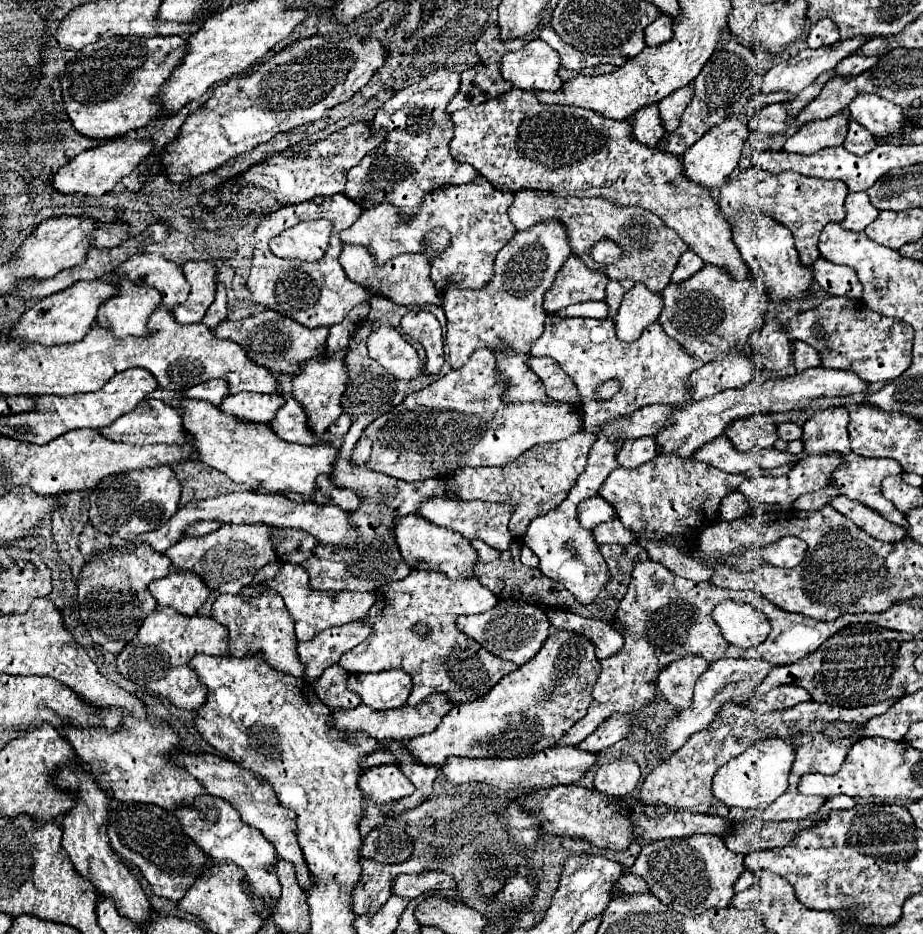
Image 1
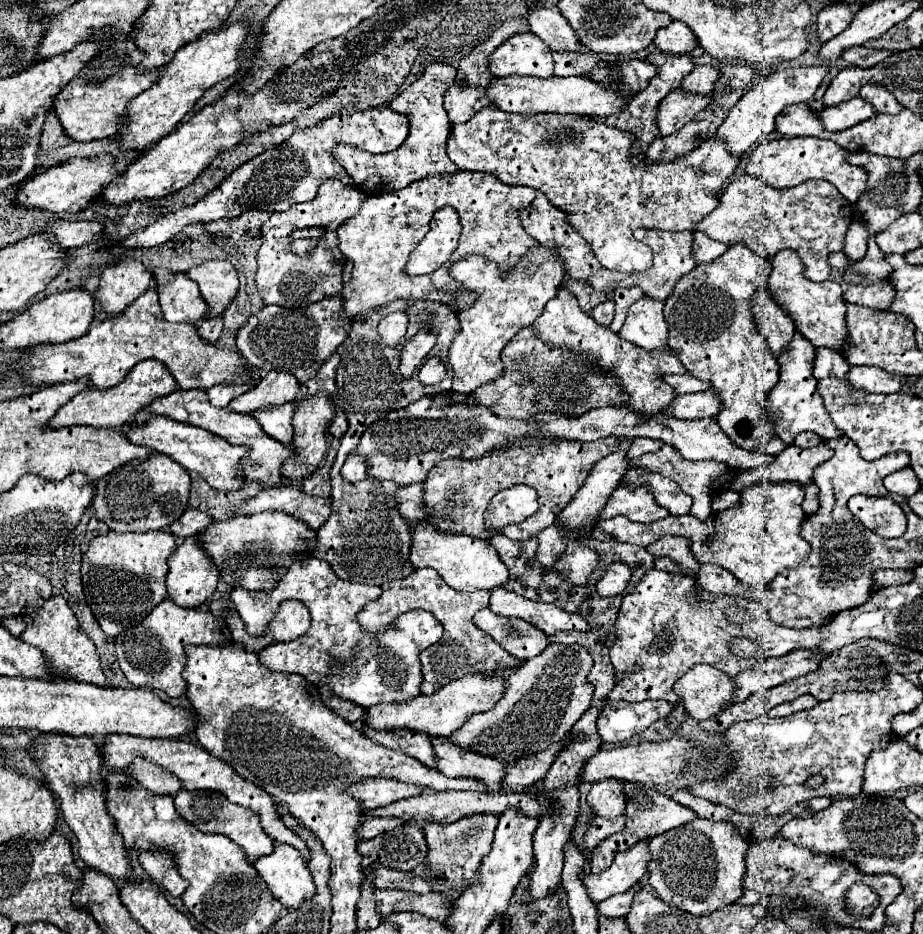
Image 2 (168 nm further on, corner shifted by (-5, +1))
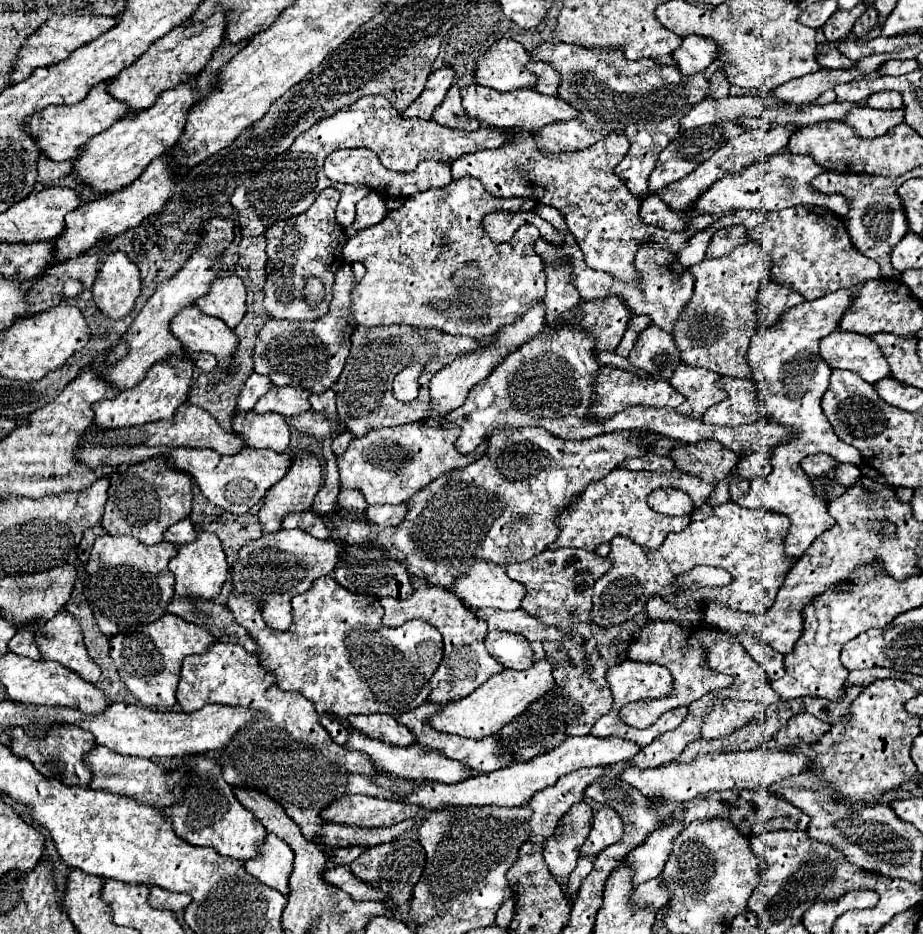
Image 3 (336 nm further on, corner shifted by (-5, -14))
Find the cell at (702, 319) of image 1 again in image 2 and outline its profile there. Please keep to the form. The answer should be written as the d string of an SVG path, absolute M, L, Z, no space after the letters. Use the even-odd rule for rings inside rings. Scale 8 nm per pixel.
M744 244L730 246L720 258L712 260L712 264L700 264L686 276L676 282L672 296L668 296L664 306L664 316L668 324L668 346L676 350L678 358L686 366L690 374L700 380L708 380L720 400L720 412L716 416L720 428L726 436L744 450L760 450L770 438L776 436L772 420L764 416L762 402L768 396L766 388L778 382L778 362L772 356L764 336L756 328L752 300L758 292L758 286L764 284L770 276L770 262L756 256Z

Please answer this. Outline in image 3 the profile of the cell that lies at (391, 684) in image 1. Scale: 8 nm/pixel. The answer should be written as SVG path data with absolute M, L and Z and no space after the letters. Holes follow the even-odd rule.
M320 577L314 581L312 589L292 597L294 623L288 631L268 629L262 619L262 603L252 595L234 591L228 601L228 609L234 613L236 623L246 627L256 643L262 647L258 653L260 663L266 671L274 673L278 687L284 691L298 691L316 705L318 713L332 713L338 717L348 715L368 715L368 713L390 713L402 715L420 707L430 695L430 677L442 661L444 643L436 627L424 619L406 621L400 627L382 625L382 605L376 597L356 595L336 583L332 577Z

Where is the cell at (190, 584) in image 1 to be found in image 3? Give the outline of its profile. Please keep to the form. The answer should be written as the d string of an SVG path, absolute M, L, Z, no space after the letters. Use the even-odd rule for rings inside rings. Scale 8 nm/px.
M196 527L198 531L198 537L196 541L192 543L186 543L186 545L180 545L178 547L178 553L176 557L170 561L170 571L174 573L176 577L176 585L174 585L174 591L178 595L184 595L184 597L200 597L200 599L214 599L224 581L228 579L228 563L226 563L226 555L222 551L222 543L216 535Z

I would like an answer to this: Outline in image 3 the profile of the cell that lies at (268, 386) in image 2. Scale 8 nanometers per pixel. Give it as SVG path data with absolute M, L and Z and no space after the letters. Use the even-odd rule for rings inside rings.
M272 387L264 397L258 399L254 411L256 413L280 413L284 417L300 415L310 409L308 403L310 391L304 391L302 387Z

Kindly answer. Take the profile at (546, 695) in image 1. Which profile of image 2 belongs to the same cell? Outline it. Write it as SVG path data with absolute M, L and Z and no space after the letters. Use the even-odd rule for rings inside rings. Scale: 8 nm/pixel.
M548 644L542 654L524 662L506 680L504 696L488 712L468 716L468 720L452 732L450 740L464 750L498 758L500 762L520 760L542 752L550 744L560 742L590 708L594 694L588 672L592 670L592 654L578 644Z

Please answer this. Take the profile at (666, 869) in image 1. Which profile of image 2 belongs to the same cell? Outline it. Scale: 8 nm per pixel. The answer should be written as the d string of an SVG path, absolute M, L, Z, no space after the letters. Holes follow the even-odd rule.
M700 818L692 824L652 838L648 850L652 856L648 864L648 882L670 906L676 906L694 916L708 916L742 896L742 882L746 872L744 856L748 842L740 838L732 824Z

